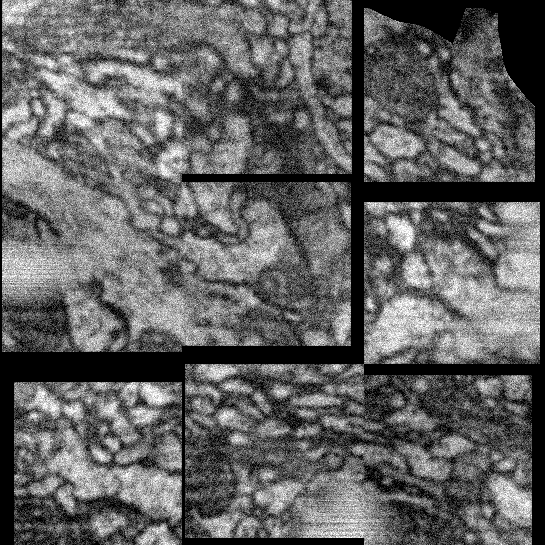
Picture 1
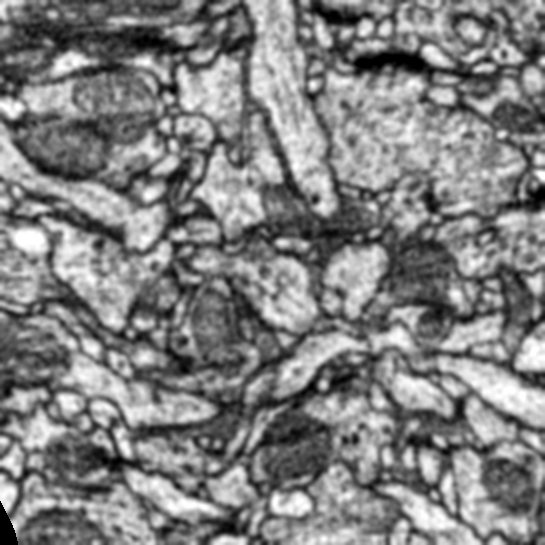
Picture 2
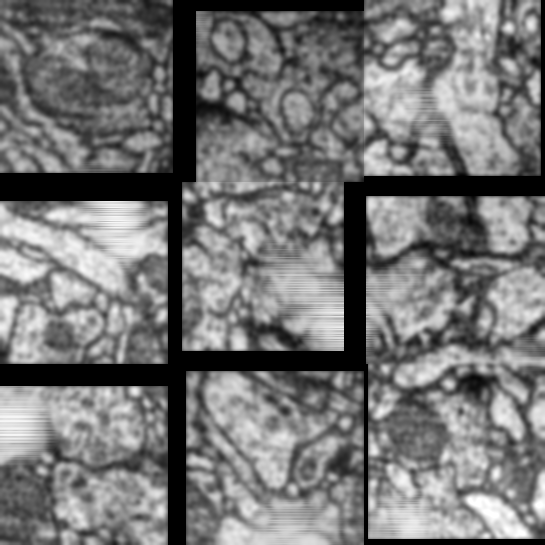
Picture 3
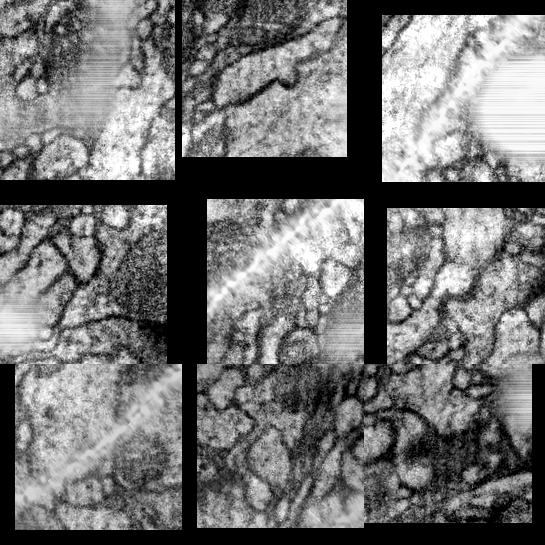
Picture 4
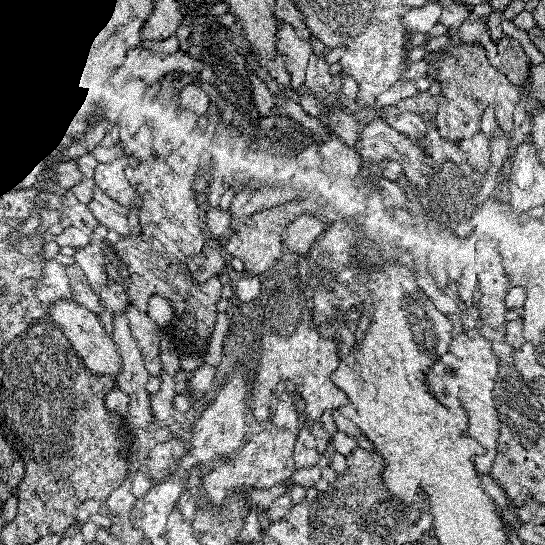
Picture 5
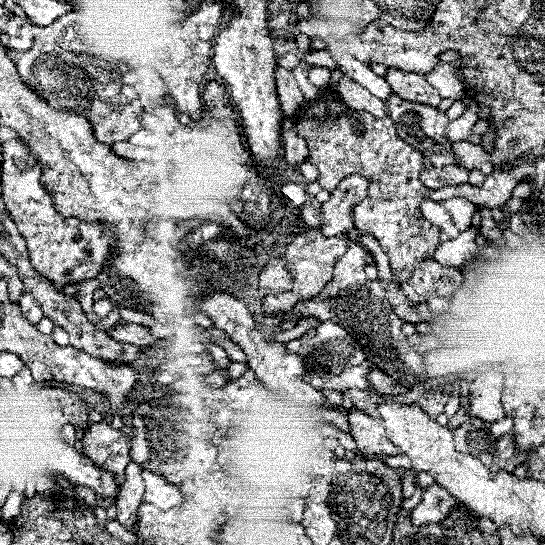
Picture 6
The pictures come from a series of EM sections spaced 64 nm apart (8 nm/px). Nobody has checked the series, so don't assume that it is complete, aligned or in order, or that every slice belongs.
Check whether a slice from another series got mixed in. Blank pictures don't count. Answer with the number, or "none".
none

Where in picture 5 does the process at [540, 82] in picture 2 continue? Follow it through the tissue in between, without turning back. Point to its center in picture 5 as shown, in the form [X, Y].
[73, 236]

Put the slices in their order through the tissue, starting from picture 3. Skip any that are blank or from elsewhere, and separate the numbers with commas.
3, 2, 6, 5, 1, 4

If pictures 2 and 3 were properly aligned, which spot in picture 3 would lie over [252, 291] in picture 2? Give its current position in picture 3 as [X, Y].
[392, 310]

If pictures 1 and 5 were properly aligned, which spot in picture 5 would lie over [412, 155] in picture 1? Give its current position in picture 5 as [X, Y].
[94, 318]

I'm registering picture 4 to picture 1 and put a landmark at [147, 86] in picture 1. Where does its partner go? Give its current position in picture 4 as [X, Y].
[543, 169]

